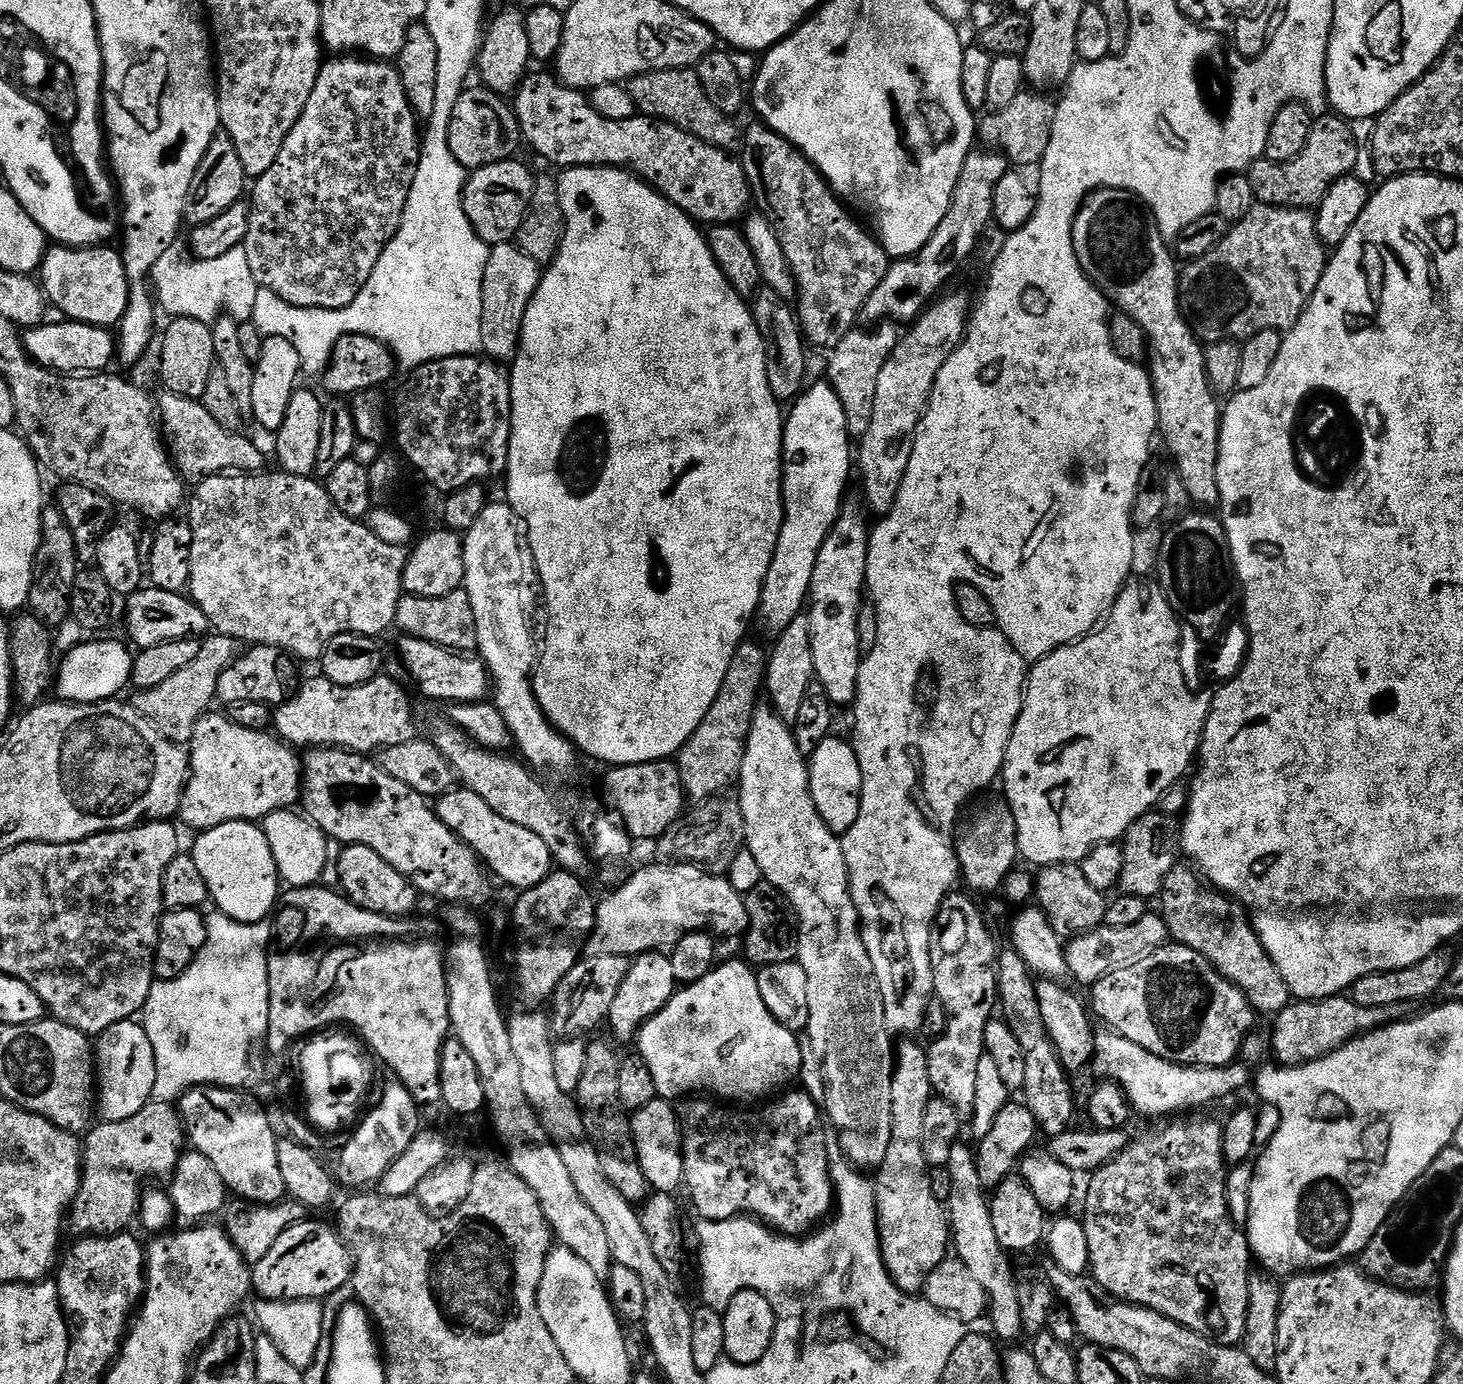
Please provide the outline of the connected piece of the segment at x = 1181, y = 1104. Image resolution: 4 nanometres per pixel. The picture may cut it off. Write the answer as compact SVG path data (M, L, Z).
M1111 1030L1097 1035L1094 1040L1094 1069L1105 1081L1112 1081L1124 1092L1124 1099L1133 1113L1141 1112L1144 1116L1168 1116L1171 1112L1180 1112L1183 1108L1204 1108L1215 1100L1224 1100L1231 1092L1240 1092L1249 1087L1249 1065L1244 1062L1233 1062L1221 1068L1194 1068L1187 1064L1171 1064L1169 1060L1150 1054L1150 1050L1142 1050L1142 1046L1134 1046L1130 1038L1122 1038Z

